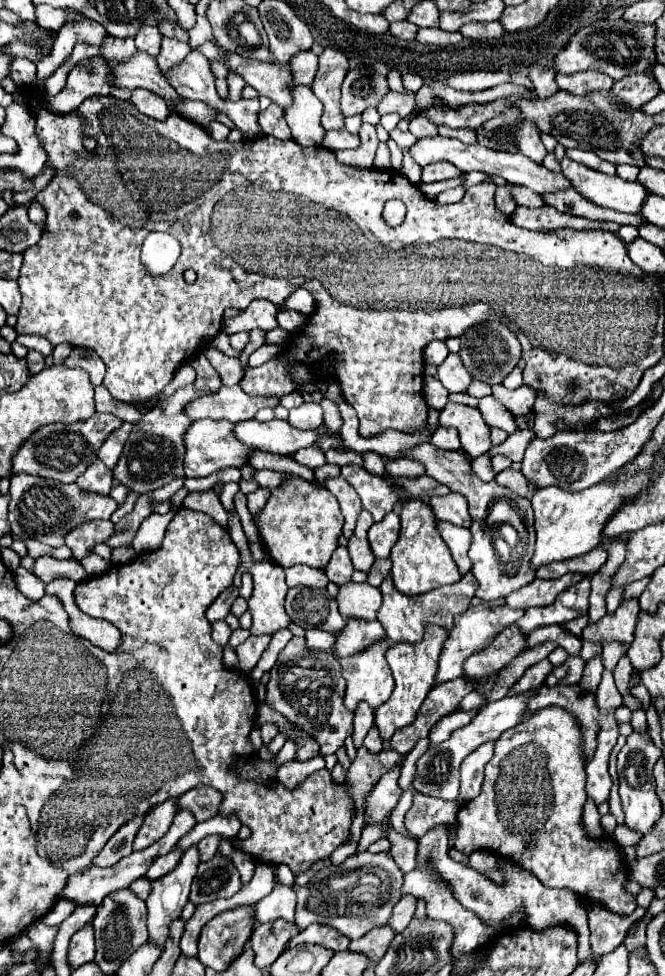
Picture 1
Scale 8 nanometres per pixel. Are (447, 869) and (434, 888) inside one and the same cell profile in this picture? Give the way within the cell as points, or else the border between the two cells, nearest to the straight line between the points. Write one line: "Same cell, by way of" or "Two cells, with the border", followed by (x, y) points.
Two cells, with the border (416, 868), (426, 868), (427, 866), (433, 868), (437, 876), (442, 881), (445, 881), (446, 885), (449, 885), (454, 899), (468, 909)

